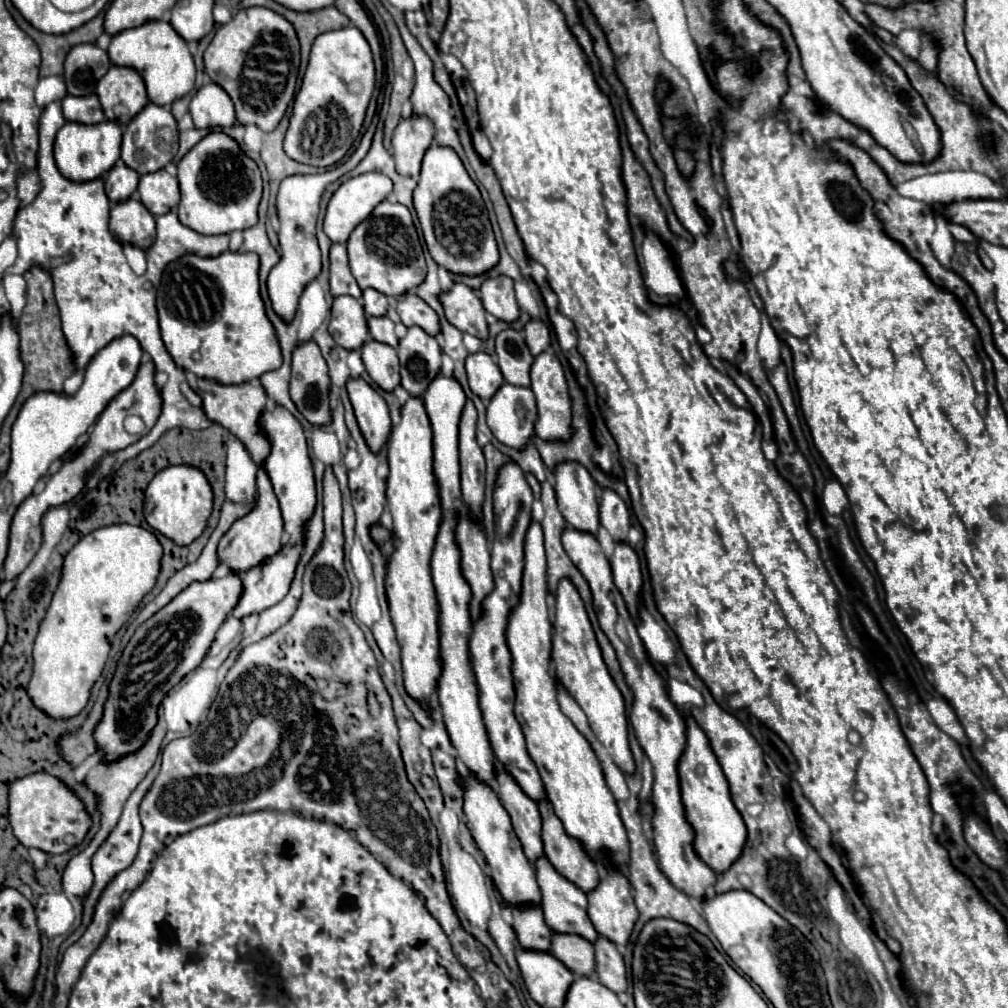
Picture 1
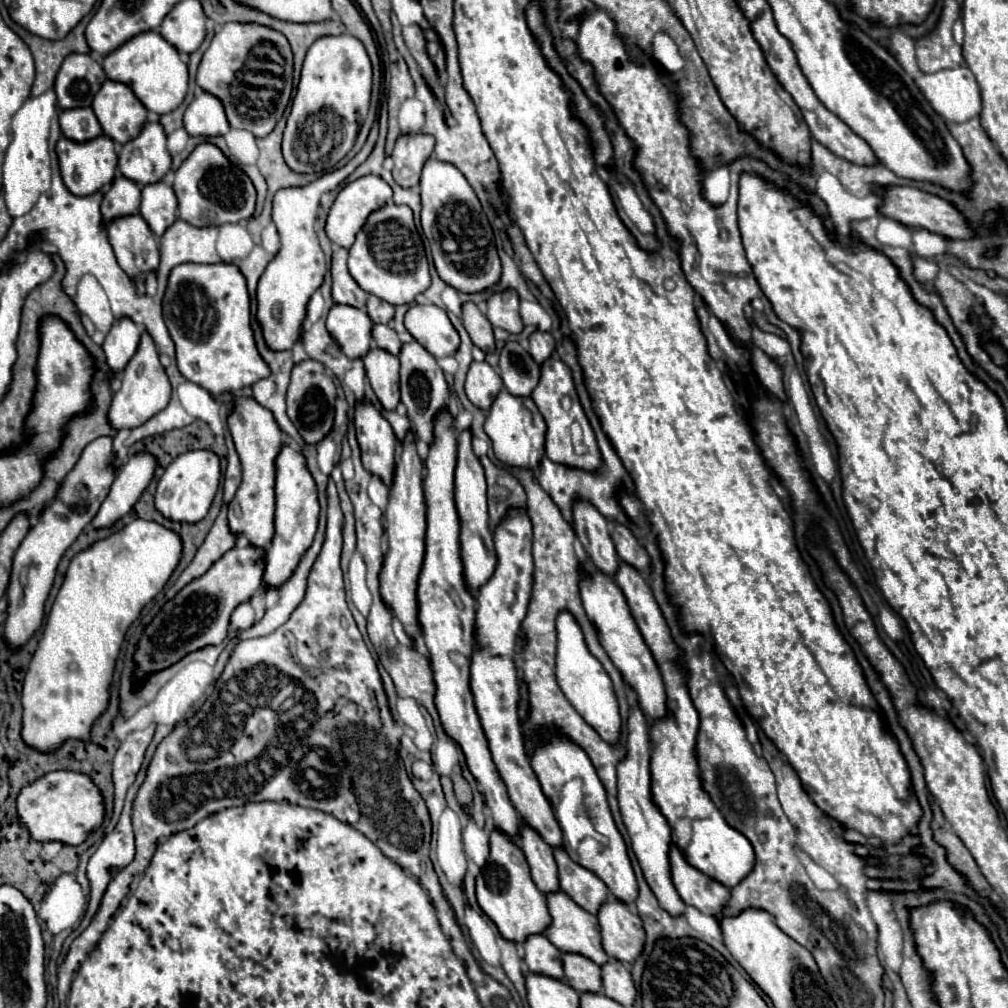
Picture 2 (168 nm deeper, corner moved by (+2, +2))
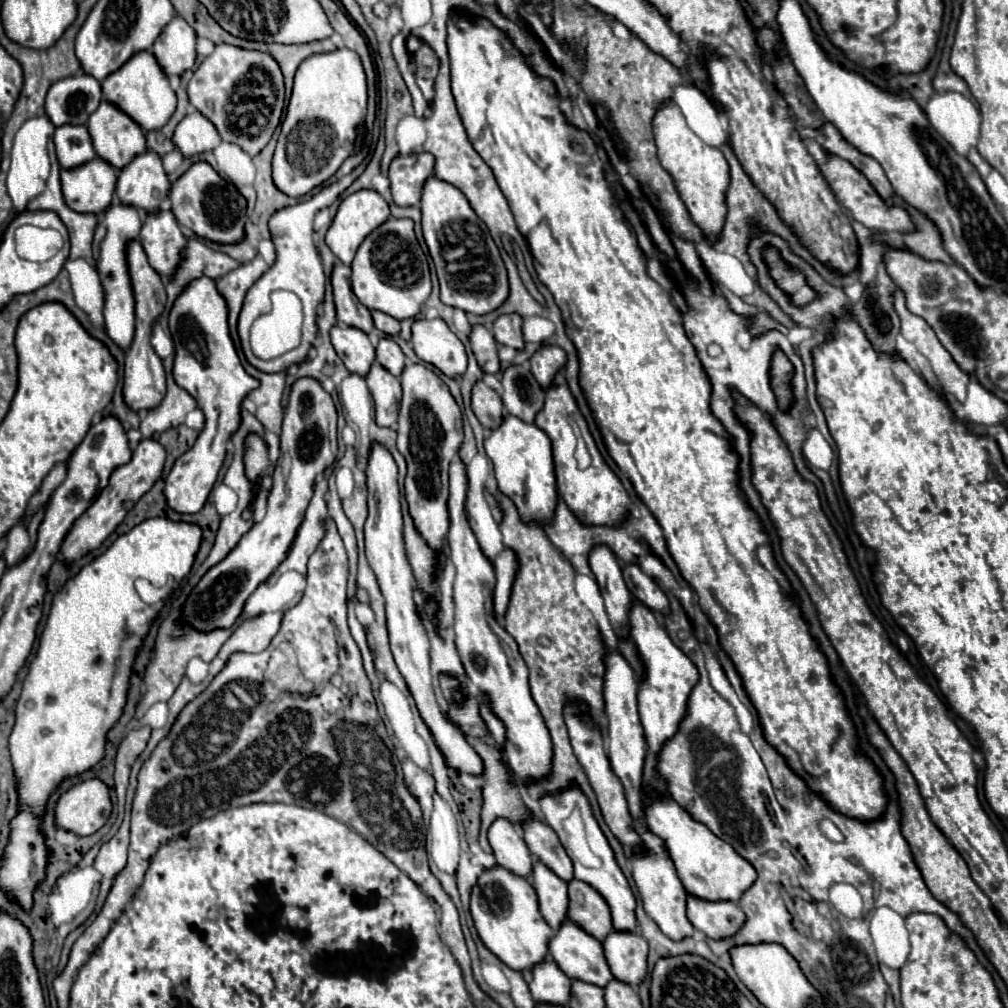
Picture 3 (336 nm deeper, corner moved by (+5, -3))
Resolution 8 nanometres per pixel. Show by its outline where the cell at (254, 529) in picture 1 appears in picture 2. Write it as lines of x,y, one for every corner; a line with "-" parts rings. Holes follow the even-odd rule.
237,396
235,412
229,418
229,430
235,440
237,454
243,466
243,482
229,504
229,526
235,534
245,534
253,546
265,548
273,540
275,518
275,458
283,448
283,434
273,414
255,398

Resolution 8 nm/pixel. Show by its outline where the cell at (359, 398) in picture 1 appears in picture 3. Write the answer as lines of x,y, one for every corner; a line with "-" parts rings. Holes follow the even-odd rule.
372,441
368,463
366,463
366,477
368,477
368,519
364,525
366,535
366,557
370,567
378,577
378,585
386,599
386,617
388,617
388,633
390,633
390,647
396,659
396,665
406,679
406,685
416,701
416,707
430,727
436,745
440,747
446,765
456,771
464,771
470,775
482,773
482,759
476,751
466,743
462,733
442,715
442,709
436,701
434,687
432,687
432,673
430,673
430,641
424,627
424,621
414,603
414,585
412,585
412,569
408,565
404,543
402,543
402,509
400,509
400,489
398,489
398,467
388,451
386,445

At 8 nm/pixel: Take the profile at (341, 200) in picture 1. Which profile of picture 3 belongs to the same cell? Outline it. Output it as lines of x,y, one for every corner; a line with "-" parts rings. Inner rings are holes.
360,189
352,195
348,195
346,199
342,199
340,207
338,207
338,213
326,233
326,245
332,249
332,253
344,263
344,265
350,265
352,259
354,259
354,253
356,249
360,247
362,239
374,231
378,225
382,225
386,219
390,217
390,207
388,203
382,199
382,195
374,189

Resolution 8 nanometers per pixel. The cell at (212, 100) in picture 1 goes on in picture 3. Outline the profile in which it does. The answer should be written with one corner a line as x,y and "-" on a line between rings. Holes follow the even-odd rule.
192,111
178,123
172,141
182,151
182,155
190,157
212,151
222,139
208,117
204,117
200,111

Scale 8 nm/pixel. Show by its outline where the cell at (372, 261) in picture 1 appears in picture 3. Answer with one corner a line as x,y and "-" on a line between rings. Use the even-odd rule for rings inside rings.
390,217
378,225
358,247
352,261
352,291
368,309
378,309
394,319
416,317
420,305
430,295
430,271
428,261
416,243
414,221

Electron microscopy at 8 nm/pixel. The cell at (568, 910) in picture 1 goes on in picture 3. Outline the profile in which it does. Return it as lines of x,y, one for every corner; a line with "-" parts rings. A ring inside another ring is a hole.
570,919
562,921
560,929
552,937
550,955
558,967
570,975
570,979
604,987
614,977
606,965
602,943

